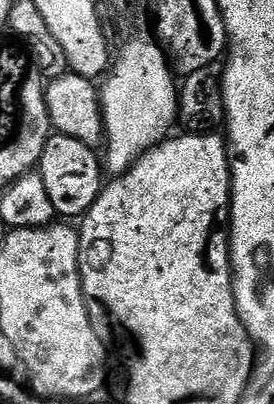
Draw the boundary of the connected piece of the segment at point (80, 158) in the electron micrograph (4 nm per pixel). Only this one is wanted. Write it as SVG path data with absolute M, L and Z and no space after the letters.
M55 133L47 140L37 172L45 183L45 191L53 202L56 214L63 219L82 218L89 207L93 207L105 184L105 169L100 154L81 143L81 139L69 139L69 135L64 133Z

